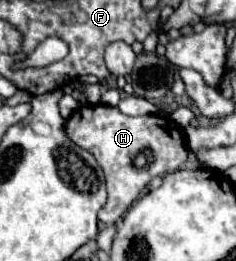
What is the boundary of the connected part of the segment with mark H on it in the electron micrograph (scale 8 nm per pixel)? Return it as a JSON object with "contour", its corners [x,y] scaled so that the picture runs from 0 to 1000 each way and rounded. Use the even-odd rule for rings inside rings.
{"contour":[[[432,395],[356,402],[297,441],[297,456],[280,464],[280,502],[322,556],[373,571],[407,602],[415,632],[449,670],[458,770],[415,816],[415,839],[449,862],[492,854],[534,816],[534,801],[559,785],[559,770],[585,762],[593,732],[627,709],[644,678],[729,663],[763,648],[797,609],[797,563],[771,494],[686,441],[551,448],[525,441],[500,410]],[[585,594],[619,602],[610,640],[568,632],[568,609]]]}

